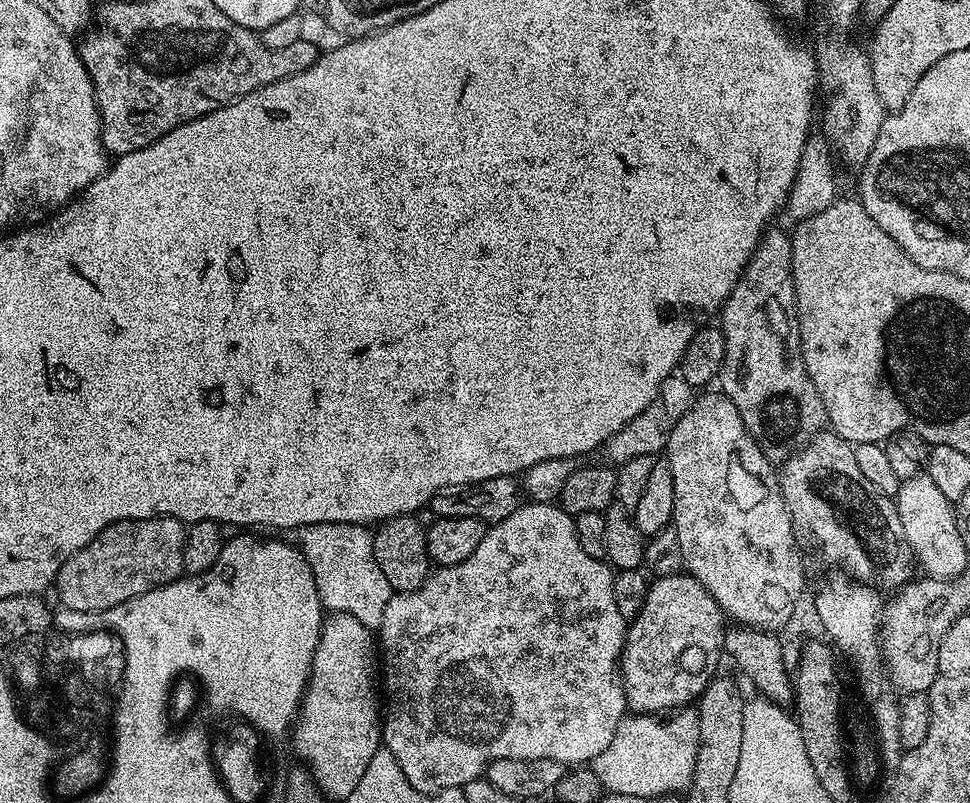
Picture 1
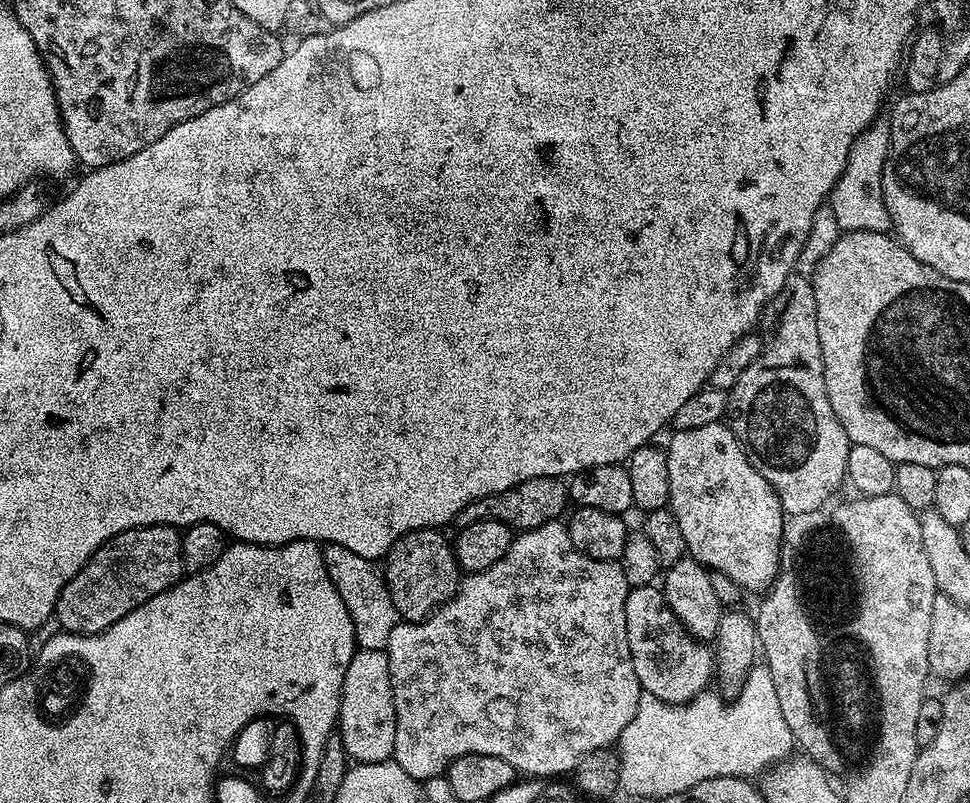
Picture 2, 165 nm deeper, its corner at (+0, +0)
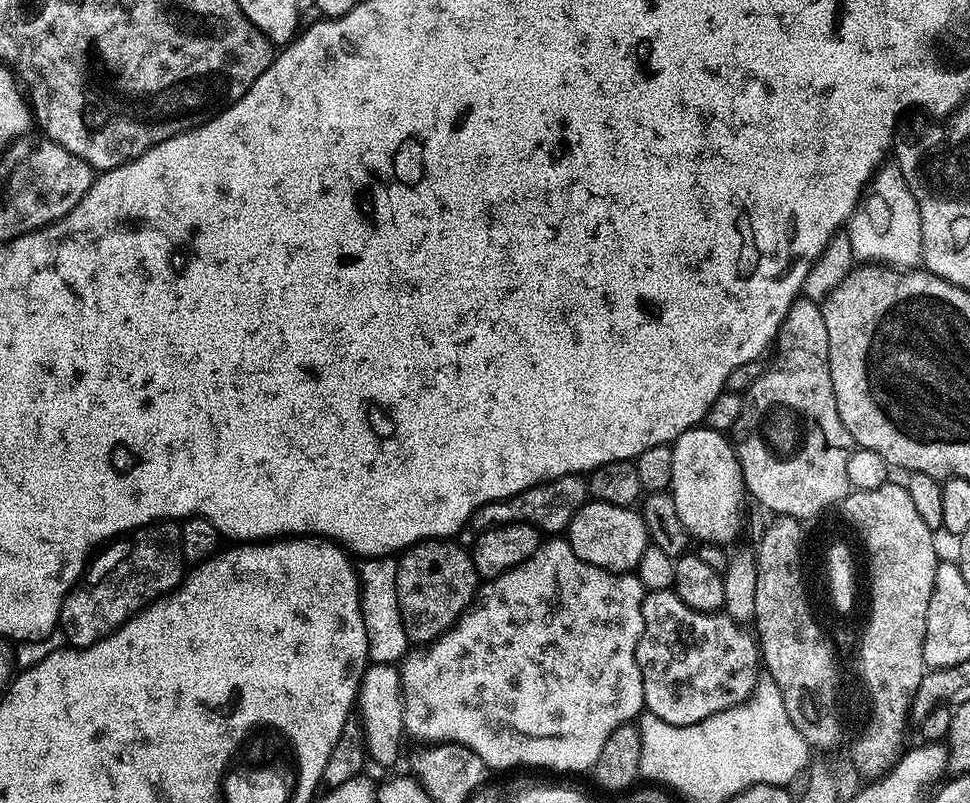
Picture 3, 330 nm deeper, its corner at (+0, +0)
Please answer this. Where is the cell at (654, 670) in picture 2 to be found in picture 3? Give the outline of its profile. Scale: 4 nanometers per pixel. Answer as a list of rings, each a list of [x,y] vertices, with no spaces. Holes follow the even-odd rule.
[[[672,588],[658,590],[657,592],[648,592],[644,597],[642,606],[642,638],[638,638],[638,670],[642,674],[642,690],[644,691],[644,707],[647,711],[654,713],[662,722],[670,722],[674,726],[690,726],[718,714],[722,710],[730,710],[734,706],[746,703],[754,695],[756,685],[762,679],[762,655],[758,647],[758,640],[751,631],[748,632],[743,623],[739,620],[733,620],[731,616],[723,611],[719,612],[699,612],[691,608],[678,598],[678,594]]]

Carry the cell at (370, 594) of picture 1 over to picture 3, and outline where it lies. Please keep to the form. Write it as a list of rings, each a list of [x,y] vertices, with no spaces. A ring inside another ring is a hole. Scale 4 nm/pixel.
[[[369,556],[359,561],[358,575],[368,659],[374,664],[399,665],[408,655],[410,645],[402,626],[402,610],[398,606],[398,563],[392,556]]]

